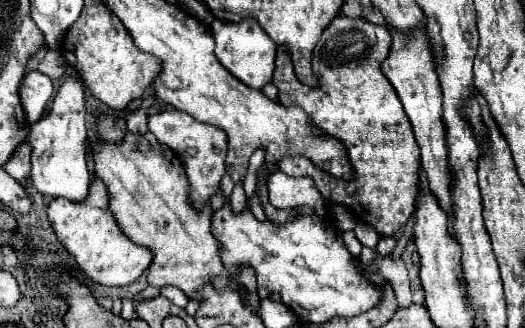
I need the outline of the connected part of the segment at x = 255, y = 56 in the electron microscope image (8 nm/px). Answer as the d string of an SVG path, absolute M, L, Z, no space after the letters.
M248 17L238 23L214 21L212 35L216 39L216 57L218 61L244 84L255 89L262 89L272 81L274 61L276 61L276 43L268 37L268 33L258 25L254 17Z

